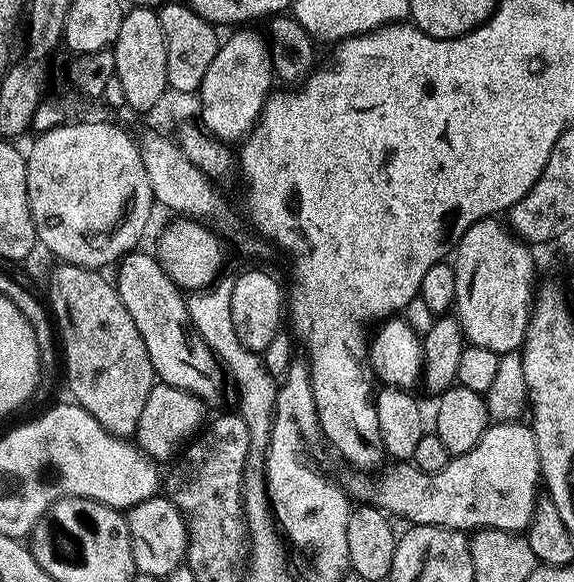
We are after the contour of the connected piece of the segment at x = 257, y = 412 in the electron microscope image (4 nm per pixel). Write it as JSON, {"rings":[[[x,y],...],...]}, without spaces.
{"rings":[[[220,278],[209,288],[195,290],[186,297],[189,324],[198,336],[210,346],[211,352],[219,361],[224,373],[235,383],[235,392],[239,395],[237,414],[247,421],[249,438],[266,446],[271,437],[271,419],[275,413],[275,403],[279,393],[279,384],[271,377],[269,369],[263,365],[264,357],[250,352],[237,338],[233,330],[233,313],[229,311],[229,298],[233,294],[233,279]]]}

